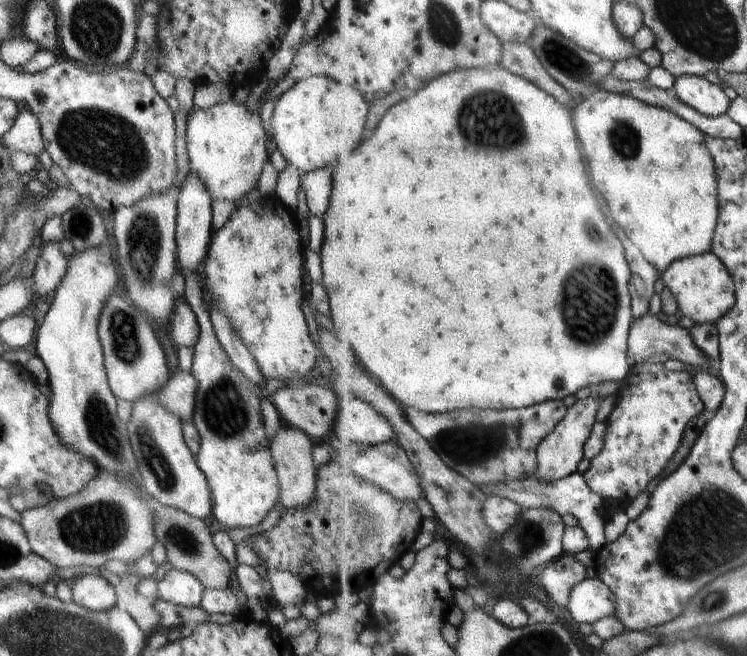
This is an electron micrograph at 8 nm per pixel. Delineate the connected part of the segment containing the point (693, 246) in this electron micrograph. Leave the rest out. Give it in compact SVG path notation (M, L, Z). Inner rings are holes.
M596 90L593 95L585 97L579 101L576 108L576 116L573 117L580 136L584 150L588 154L590 169L592 170L593 180L596 186L602 192L602 197L612 214L616 216L616 220L621 226L624 226L625 232L630 235L634 244L644 252L646 258L663 274L677 262L678 259L685 259L689 256L696 256L712 252L714 248L714 237L720 222L720 186L718 168L716 168L716 160L710 152L709 145L706 144L706 133L704 133L697 125L692 124L689 120L684 120L678 114L670 112L668 108L660 108L647 102L642 102L634 96L626 96L626 94L615 93L614 91Z

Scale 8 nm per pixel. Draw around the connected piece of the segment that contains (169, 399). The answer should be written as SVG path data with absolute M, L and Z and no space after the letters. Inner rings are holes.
M178 369L158 393L158 400L162 406L166 406L166 410L176 414L182 422L192 423L196 408L196 390L198 384L192 372Z

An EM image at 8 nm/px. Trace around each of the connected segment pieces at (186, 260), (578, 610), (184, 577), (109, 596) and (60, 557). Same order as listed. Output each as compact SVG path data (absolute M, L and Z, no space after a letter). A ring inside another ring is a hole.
M188 172L186 180L180 186L178 198L176 198L177 225L175 240L178 244L177 265L180 271L199 271L203 260L206 258L213 233L211 204L210 194L206 192L204 184L198 180L198 176Z
M599 575L596 579L587 579L574 588L568 610L578 623L594 624L616 615L617 597Z
M171 569L158 581L156 597L176 606L200 607L203 584L189 572Z
M79 574L72 578L72 600L92 612L102 612L117 606L113 580L105 576Z
M99 470L96 476L74 496L52 500L43 507L28 508L20 512L20 526L26 533L28 544L34 552L50 562L52 566L59 568L76 568L76 566L88 566L88 568L104 569L106 562L118 560L118 562L135 563L148 554L157 538L154 534L154 521L152 508L154 502L136 482L120 482L122 478Z

